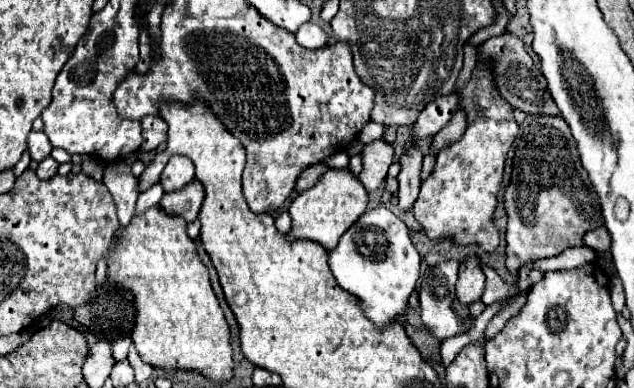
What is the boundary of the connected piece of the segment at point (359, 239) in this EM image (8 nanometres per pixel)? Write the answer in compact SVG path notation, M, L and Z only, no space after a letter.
M387 207L365 211L363 217L343 233L339 245L329 251L329 265L339 287L359 301L365 317L379 329L385 329L405 315L409 297L417 287L419 263L421 255L409 239L409 229Z

